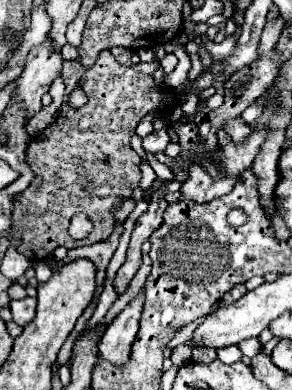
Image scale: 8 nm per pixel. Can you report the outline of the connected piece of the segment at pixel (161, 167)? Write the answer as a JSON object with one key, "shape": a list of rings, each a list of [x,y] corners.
{"shape":[[[146,151],[146,154],[147,160],[157,177],[163,181],[172,181],[173,174],[171,170],[165,164],[159,162],[152,153]]]}

